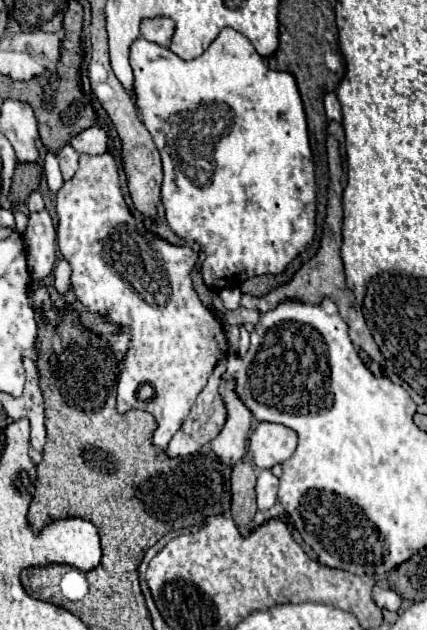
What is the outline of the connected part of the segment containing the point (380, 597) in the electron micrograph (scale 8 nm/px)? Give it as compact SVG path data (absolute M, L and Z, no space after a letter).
M380 586L372 588L372 598L382 610L390 610L390 612L396 612L400 608L400 602L402 602L402 598L394 590L384 590Z

